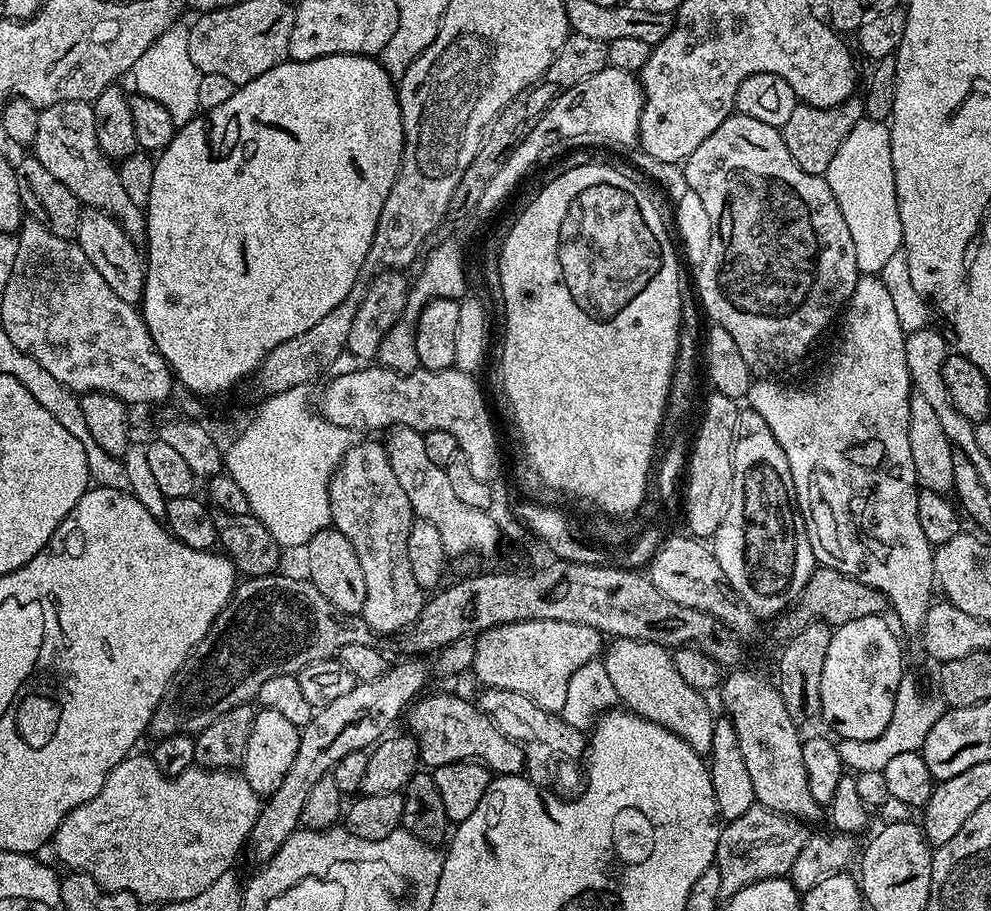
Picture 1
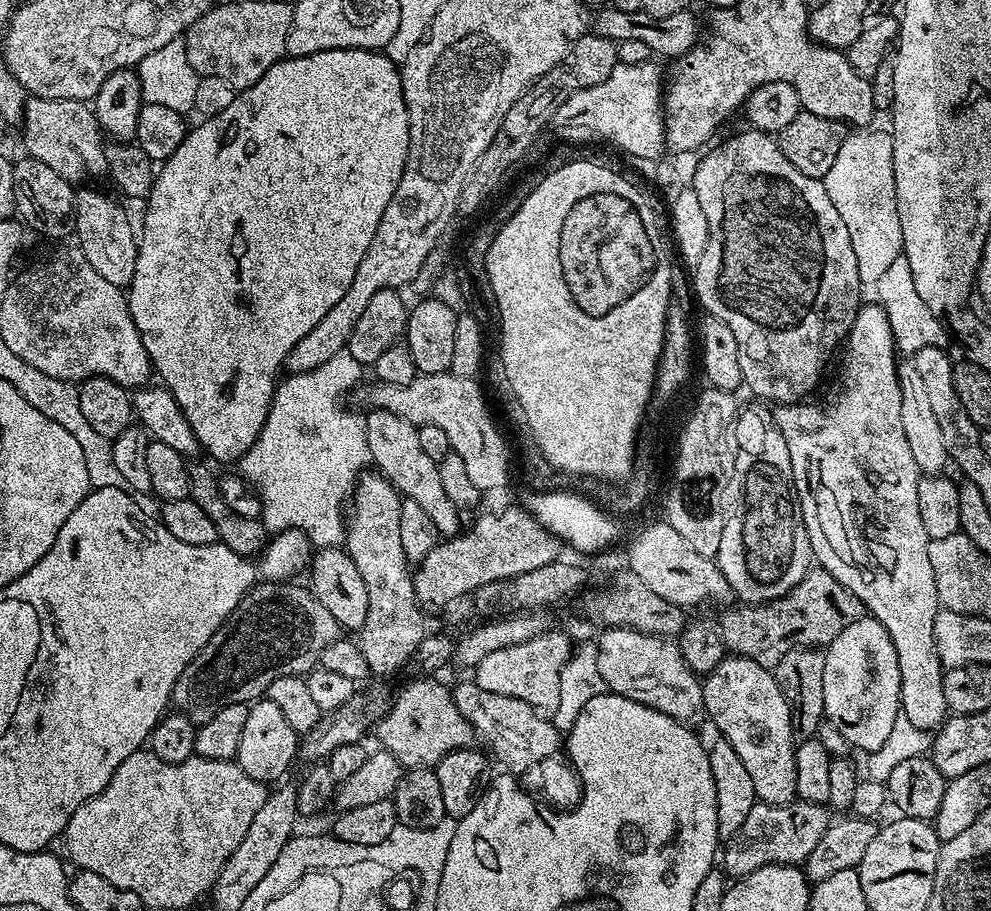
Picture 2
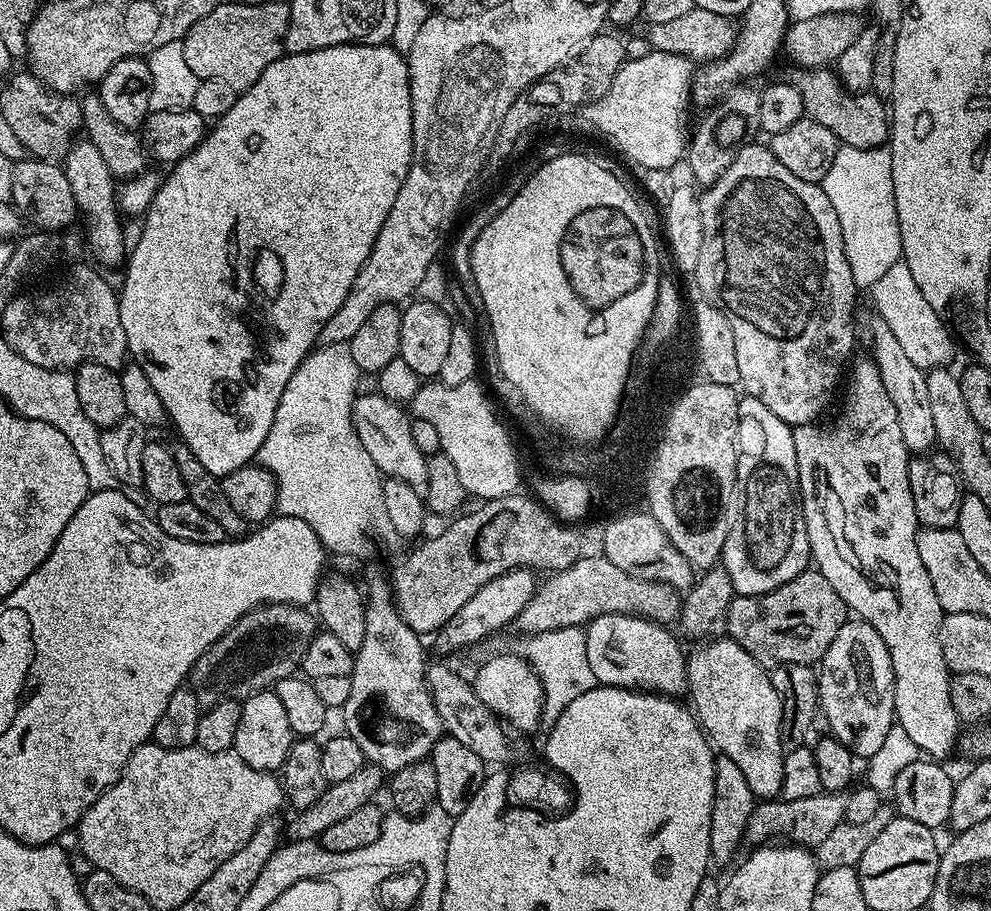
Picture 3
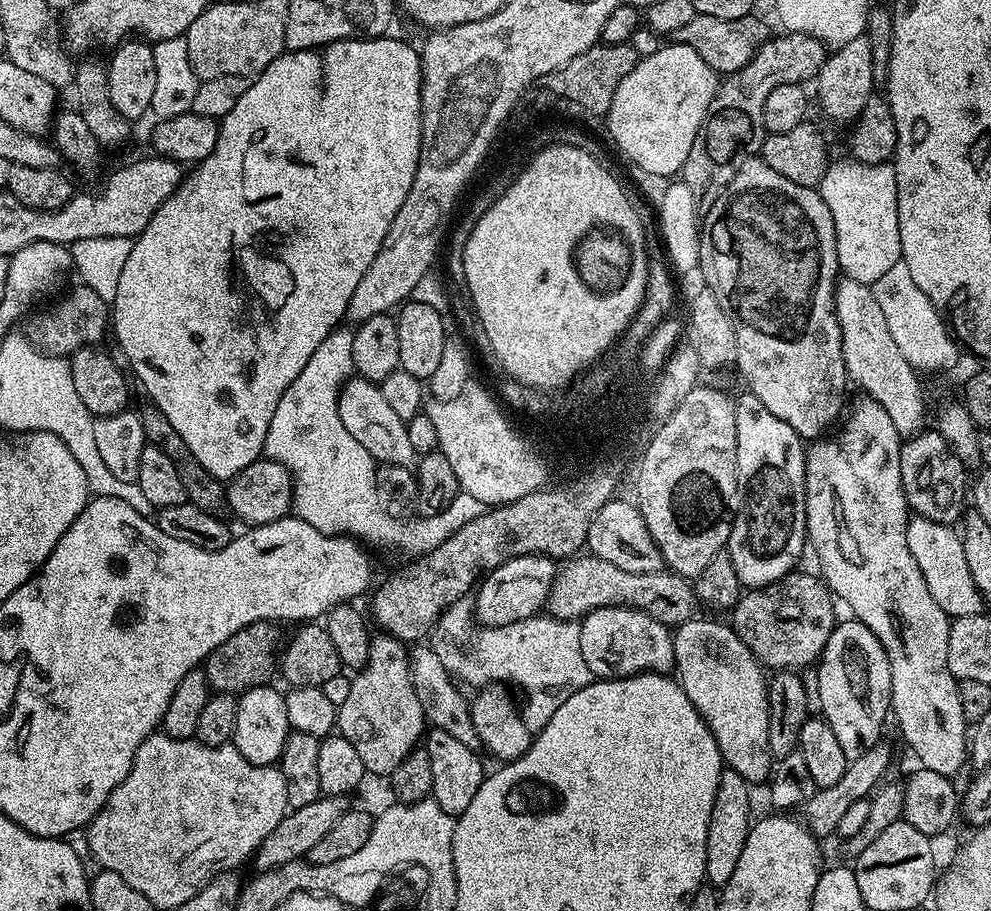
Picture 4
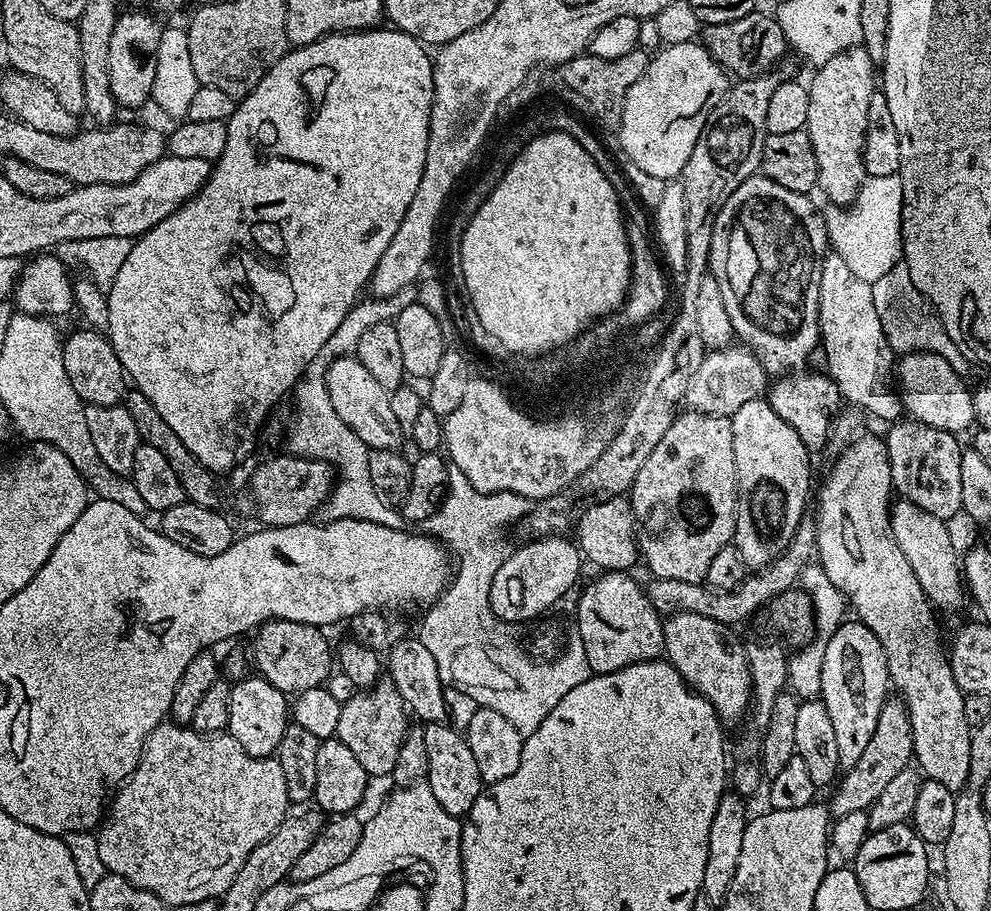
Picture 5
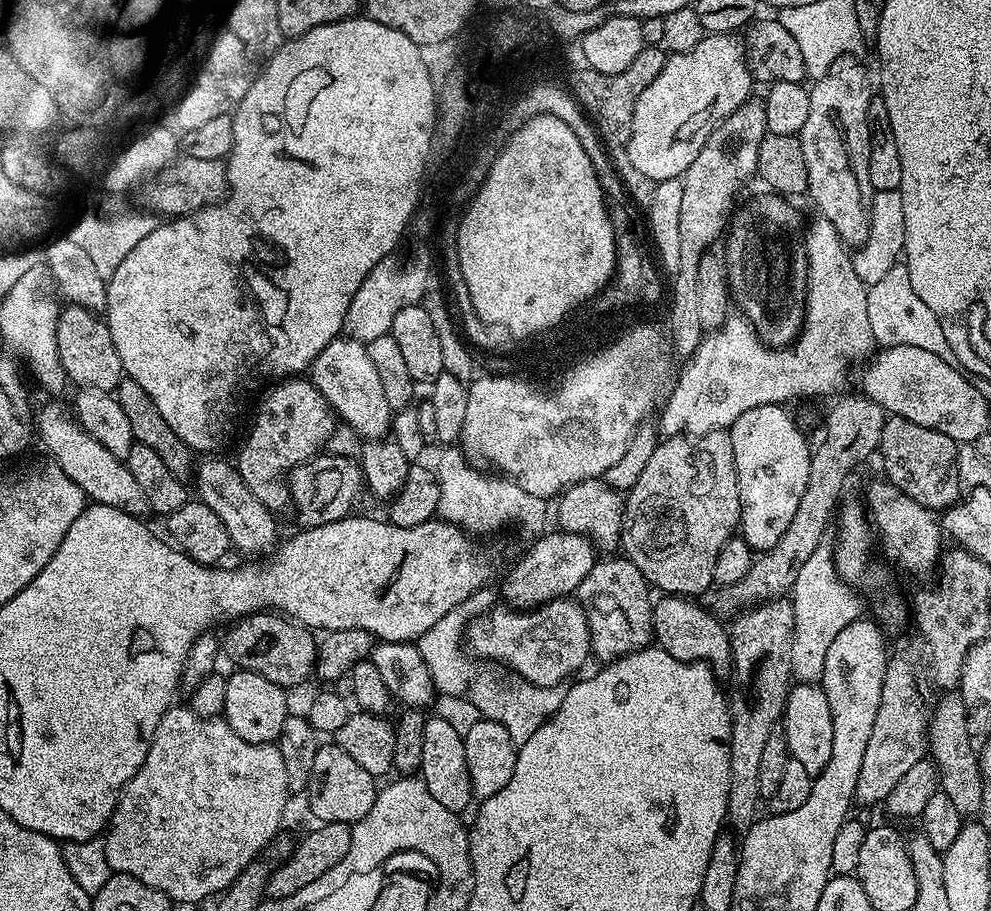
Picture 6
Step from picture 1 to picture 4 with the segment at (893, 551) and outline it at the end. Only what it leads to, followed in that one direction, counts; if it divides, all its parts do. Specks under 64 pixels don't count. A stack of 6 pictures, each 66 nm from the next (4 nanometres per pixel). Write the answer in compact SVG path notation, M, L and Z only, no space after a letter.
M871 398L865 401L853 410L848 421L843 421L844 429L837 436L829 435L807 445L804 458L806 540L811 551L812 548L816 551L816 560L820 563L818 572L828 591L872 631L874 638L882 642L882 650L886 650L892 683L890 712L894 720L896 716L896 724L909 750L920 759L919 767L952 778L970 756L970 723L963 716L960 685L954 674L950 674L946 662L952 620L942 606L934 602L930 589L926 587L926 578L922 578L922 570L918 570L918 562L914 562L914 554L910 554L910 546L906 546L910 509L902 490L902 437L890 420L890 414L886 414L879 402Z

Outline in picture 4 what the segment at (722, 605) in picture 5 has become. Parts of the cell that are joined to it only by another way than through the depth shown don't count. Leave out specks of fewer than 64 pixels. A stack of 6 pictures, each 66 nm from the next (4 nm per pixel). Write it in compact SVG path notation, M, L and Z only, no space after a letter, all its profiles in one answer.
M591 554L572 556L556 573L550 586L546 612L552 615L553 621L579 621L588 613L606 606L637 608L658 622L675 626L697 615L698 601L693 581L671 570L631 572L618 570L618 566Z

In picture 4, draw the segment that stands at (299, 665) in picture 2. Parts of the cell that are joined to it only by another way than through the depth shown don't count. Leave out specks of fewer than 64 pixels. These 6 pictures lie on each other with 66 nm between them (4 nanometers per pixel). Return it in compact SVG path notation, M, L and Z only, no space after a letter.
M259 620L257 624L246 626L242 630L238 630L238 634L234 634L230 638L226 638L226 642L222 642L222 646L218 646L218 650L214 650L208 655L202 667L206 678L208 679L209 689L213 693L230 692L239 694L246 691L247 688L259 688L267 685L268 680L278 668L278 649L282 644L282 636L280 640L280 632L275 623Z

